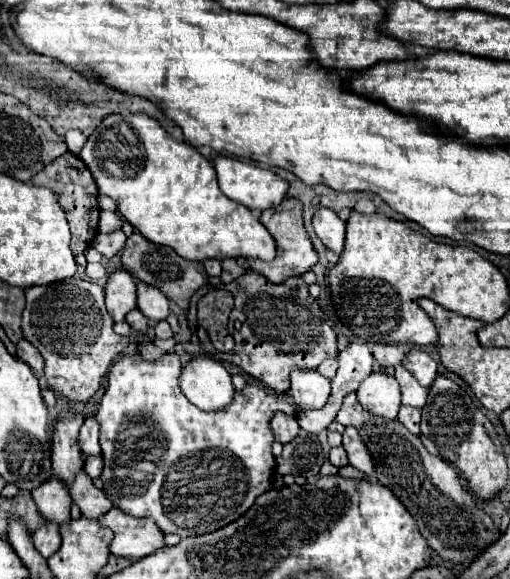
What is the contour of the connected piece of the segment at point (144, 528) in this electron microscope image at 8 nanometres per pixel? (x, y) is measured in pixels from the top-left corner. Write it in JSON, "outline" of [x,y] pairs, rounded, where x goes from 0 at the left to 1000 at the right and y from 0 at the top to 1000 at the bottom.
{"outline":[[[220,877],[192,902],[224,919],[216,936],[216,957],[224,960],[271,967],[322,943],[322,926],[298,898],[263,898],[235,877]]]}

